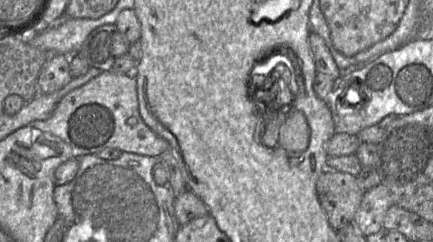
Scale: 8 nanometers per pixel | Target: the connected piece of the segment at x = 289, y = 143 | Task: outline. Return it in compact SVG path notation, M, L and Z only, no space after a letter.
M290 110L285 122L279 128L279 146L288 152L289 156L299 156L310 142L310 128L303 112Z

